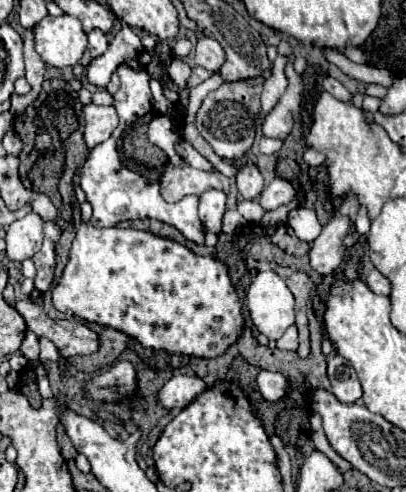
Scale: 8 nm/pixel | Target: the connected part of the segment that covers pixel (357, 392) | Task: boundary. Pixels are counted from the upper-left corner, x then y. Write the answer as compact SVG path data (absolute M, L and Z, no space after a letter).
M332 356L328 360L328 378L330 378L330 392L346 404L356 402L362 398L362 386L358 382L358 376L348 360L342 356Z

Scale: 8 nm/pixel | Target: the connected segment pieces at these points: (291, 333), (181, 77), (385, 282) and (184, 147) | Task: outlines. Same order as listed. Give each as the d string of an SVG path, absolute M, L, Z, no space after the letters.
M296 326L287 328L283 336L277 340L276 347L280 350L296 351L296 348L298 348L298 330L296 330Z
M174 58L172 64L168 66L168 74L170 74L170 78L174 80L174 84L176 84L178 88L184 88L184 86L186 86L186 80L188 80L190 72L192 72L190 66L188 66L182 58Z
M372 268L370 272L368 272L368 276L366 276L366 284L370 286L370 290L372 292L376 292L376 294L384 294L384 296L388 296L390 294L390 280L386 278L386 276L382 276L376 268Z
M178 140L176 142L176 152L190 164L190 166L194 166L194 168L200 168L200 170L210 170L210 172L216 172L216 168L198 152L198 150L194 150L188 142L184 142L184 140Z

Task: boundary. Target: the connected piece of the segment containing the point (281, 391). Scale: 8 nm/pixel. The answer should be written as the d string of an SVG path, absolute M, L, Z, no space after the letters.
M260 370L258 374L258 390L268 402L276 402L286 394L288 382L280 372L270 372L270 370Z

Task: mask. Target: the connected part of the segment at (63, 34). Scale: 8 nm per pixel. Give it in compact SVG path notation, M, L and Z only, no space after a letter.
M44 16L34 26L34 46L40 58L54 66L66 68L80 62L86 50L86 34L78 18L62 16Z

